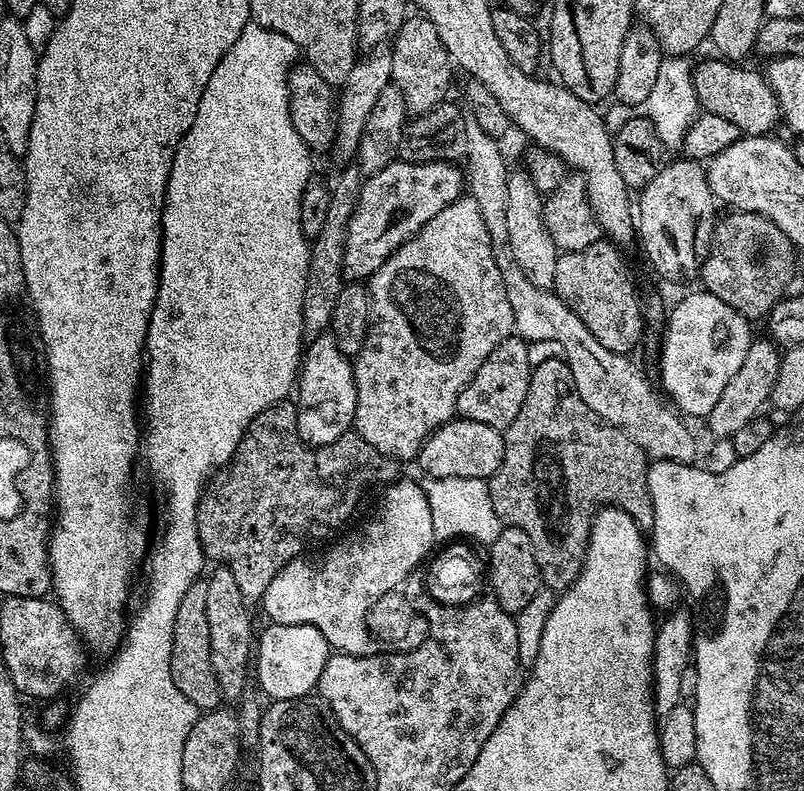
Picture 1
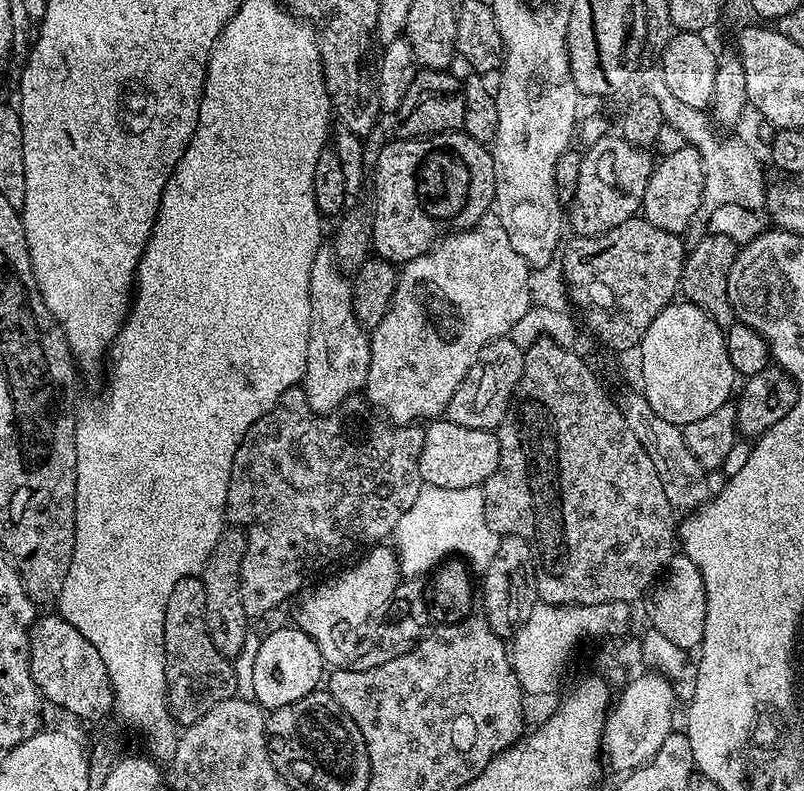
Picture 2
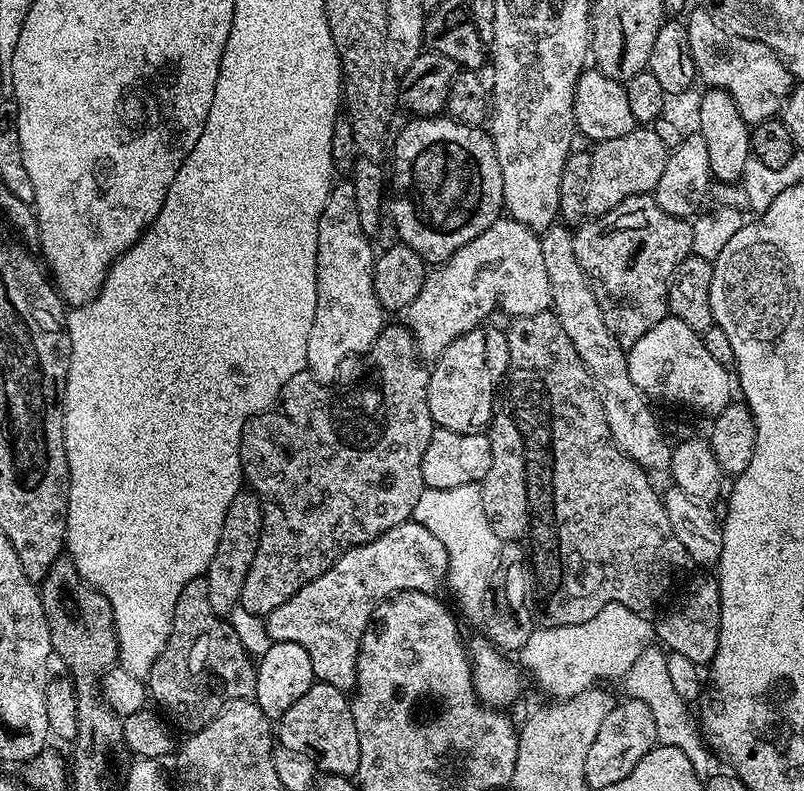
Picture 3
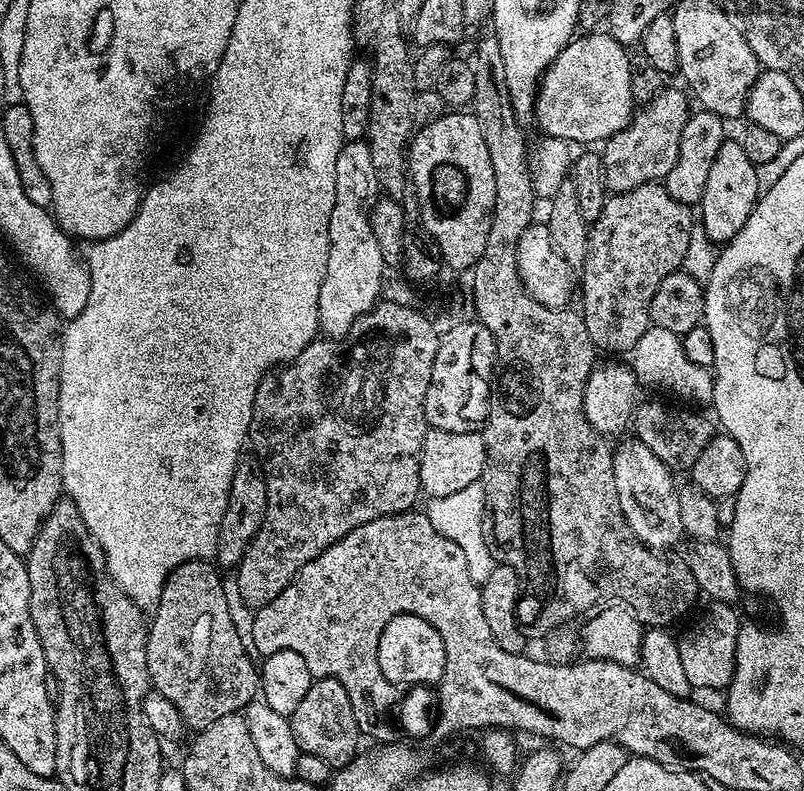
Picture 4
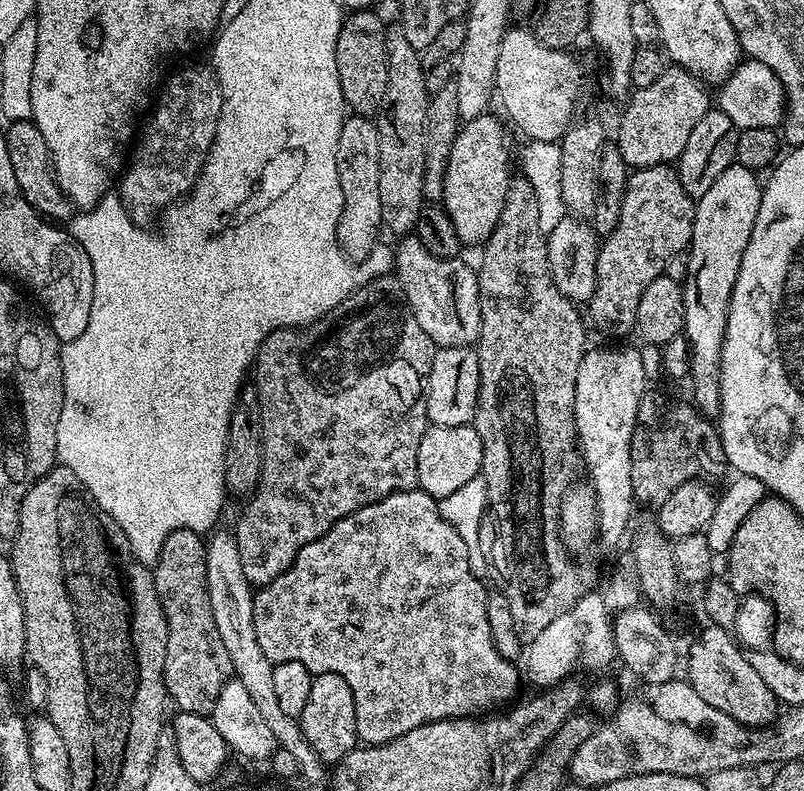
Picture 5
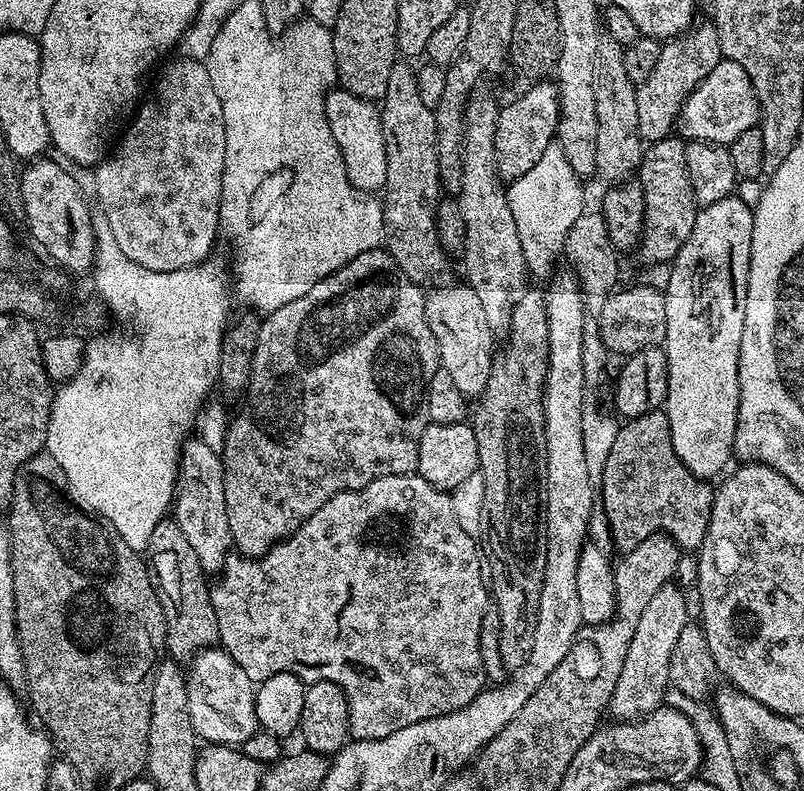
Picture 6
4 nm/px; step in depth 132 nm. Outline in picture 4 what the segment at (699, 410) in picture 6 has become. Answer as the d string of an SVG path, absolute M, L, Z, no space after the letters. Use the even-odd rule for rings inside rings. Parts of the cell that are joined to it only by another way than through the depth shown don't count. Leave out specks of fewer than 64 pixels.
M725 139L714 166L710 166L710 178L706 178L706 190L698 205L698 220L704 226L712 242L727 242L746 226L746 218L756 209L762 193L758 186L757 165L750 162L746 150L742 150L739 139Z

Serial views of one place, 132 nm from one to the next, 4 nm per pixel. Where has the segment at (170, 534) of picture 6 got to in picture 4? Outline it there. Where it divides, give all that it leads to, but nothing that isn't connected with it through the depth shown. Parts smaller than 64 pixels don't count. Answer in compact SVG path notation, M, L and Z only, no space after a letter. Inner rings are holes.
M212 560L182 562L166 578L162 598L147 625L146 662L151 687L174 702L192 730L247 708L257 699L260 687L260 673L248 657L245 637L240 637L232 621L232 608L220 575L221 569Z

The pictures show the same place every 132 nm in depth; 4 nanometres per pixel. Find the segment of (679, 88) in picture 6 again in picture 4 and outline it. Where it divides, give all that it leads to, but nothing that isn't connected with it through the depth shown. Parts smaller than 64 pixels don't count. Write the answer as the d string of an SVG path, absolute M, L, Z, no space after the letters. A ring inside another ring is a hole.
M665 86L649 104L643 105L633 115L625 129L603 142L602 159L609 193L629 192L643 184L655 184L663 181L664 177L670 174L670 170L674 170L674 162L678 162L678 142L682 142L682 126L686 126L690 115L688 100L690 104L690 96L687 91L679 92L672 86Z

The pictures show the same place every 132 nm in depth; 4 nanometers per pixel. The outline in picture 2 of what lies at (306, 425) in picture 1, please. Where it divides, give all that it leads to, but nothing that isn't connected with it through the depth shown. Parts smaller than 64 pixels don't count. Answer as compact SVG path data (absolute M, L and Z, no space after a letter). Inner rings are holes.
M321 246L318 254L314 254L314 266L310 266L310 342L306 346L306 370L302 381L306 402L310 402L315 412L335 412L339 404L363 389L370 370L371 346L369 329L363 328L354 314L354 298L349 277L341 271L333 249Z

